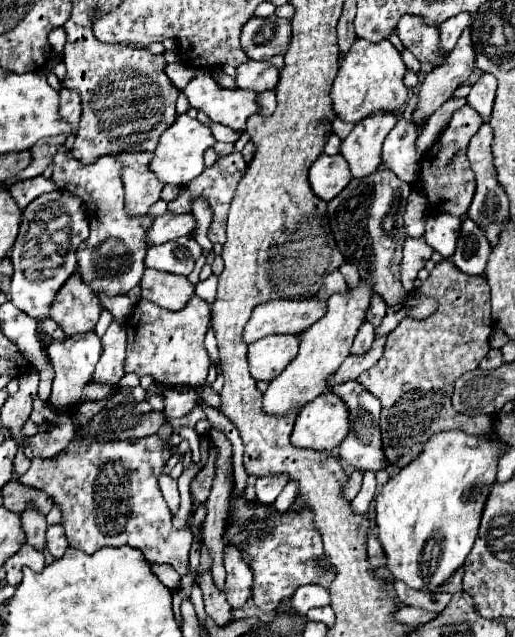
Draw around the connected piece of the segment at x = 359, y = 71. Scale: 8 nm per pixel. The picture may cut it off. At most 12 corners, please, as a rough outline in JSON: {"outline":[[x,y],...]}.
{"outline":[[357,39],[331,87],[335,115],[399,113],[405,63],[389,43]]}

